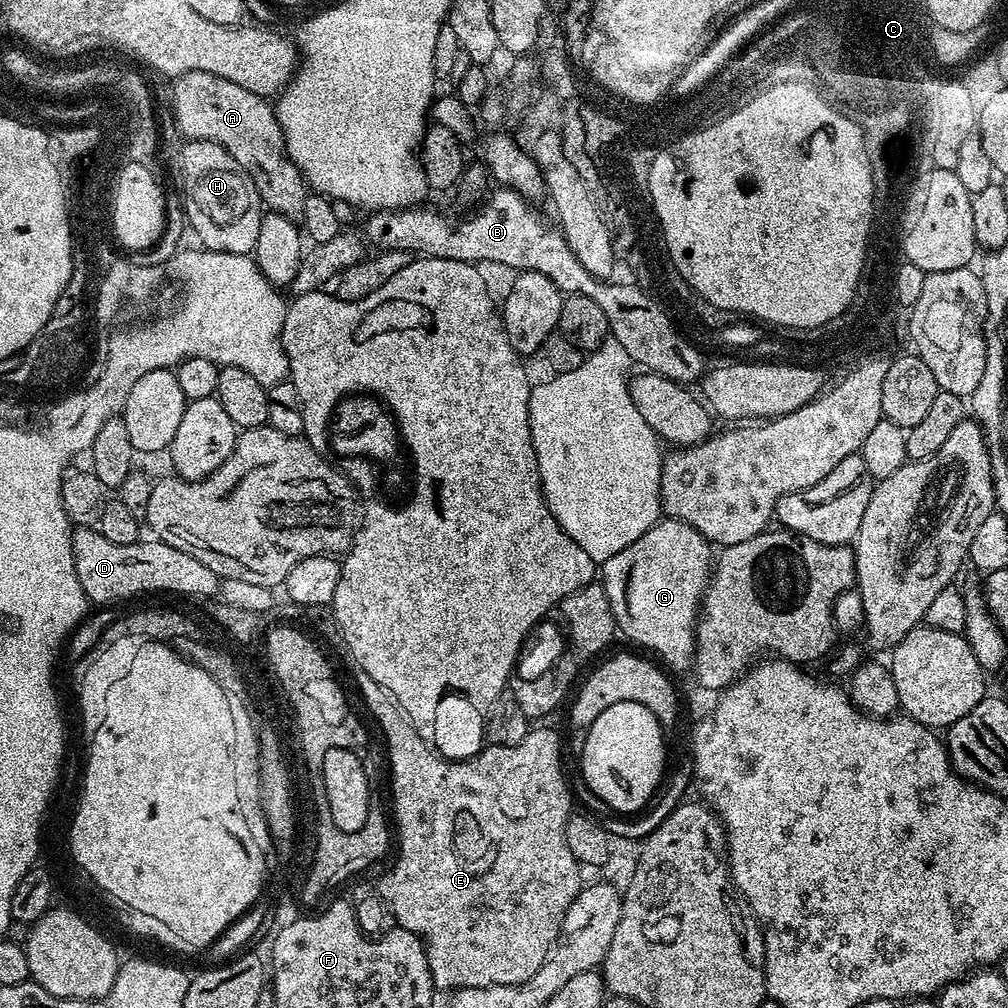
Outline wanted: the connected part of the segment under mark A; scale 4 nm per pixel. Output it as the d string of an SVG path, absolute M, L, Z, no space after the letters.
M188 72L188 79L174 84L172 112L185 141L209 140L222 147L250 174L267 211L277 212L297 222L303 221L310 185L298 165L288 157L288 143L276 117L275 107L265 97L250 94L218 74Z

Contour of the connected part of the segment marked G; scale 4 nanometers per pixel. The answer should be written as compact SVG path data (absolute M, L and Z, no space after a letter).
M661 518L638 542L630 542L626 550L618 550L618 554L603 561L599 569L598 576L606 590L617 629L634 643L649 648L653 657L661 656L656 658L673 673L687 673L692 667L696 622L713 563L714 548L705 536L686 522Z

